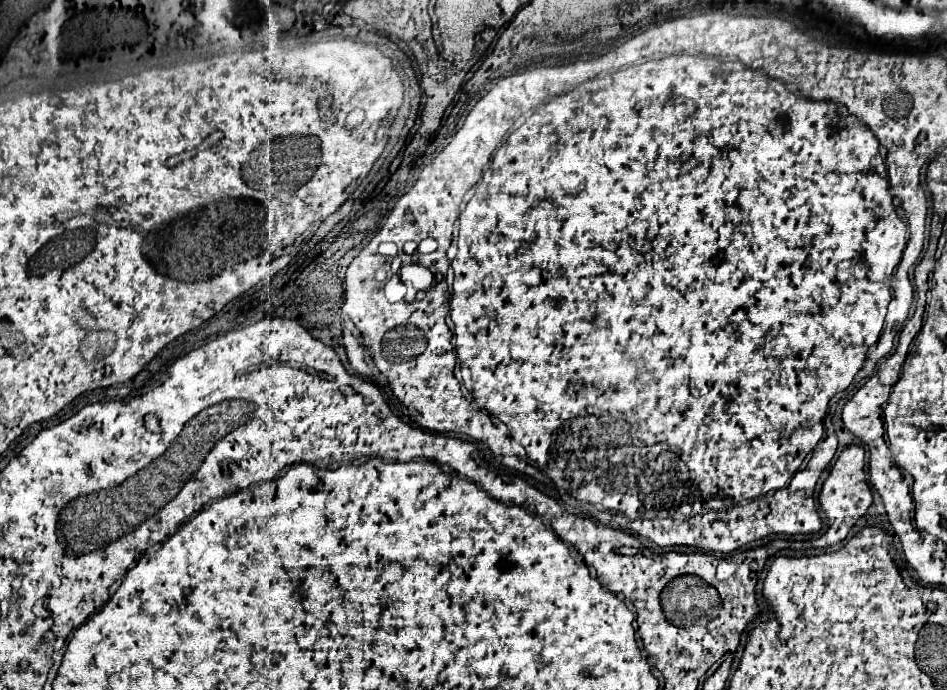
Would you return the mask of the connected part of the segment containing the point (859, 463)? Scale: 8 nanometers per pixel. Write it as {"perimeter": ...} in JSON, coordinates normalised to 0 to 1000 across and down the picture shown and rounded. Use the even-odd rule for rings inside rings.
{"perimeter":[[[899,646],[894,652],[890,652],[890,658],[886,661],[886,667],[882,670],[875,693],[871,696],[869,707],[867,707],[867,716],[865,716],[865,728],[875,751],[875,765],[869,777],[861,780],[861,783],[851,783],[848,786],[831,784],[831,788],[827,788],[827,794],[834,794],[842,799],[850,797],[854,794],[873,794],[873,791],[880,791],[880,788],[886,788],[892,783],[892,777],[897,774],[897,768],[903,762],[903,757],[913,748],[916,736],[922,730],[922,716],[918,710],[918,701],[913,696],[913,672],[911,672],[911,649],[909,646]]]}

